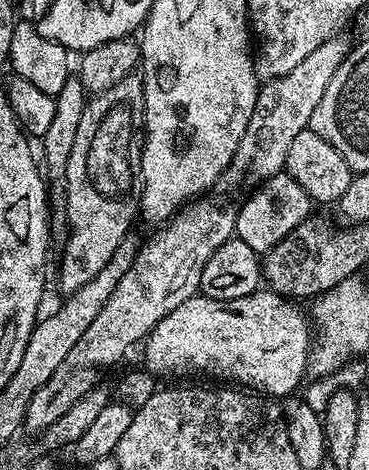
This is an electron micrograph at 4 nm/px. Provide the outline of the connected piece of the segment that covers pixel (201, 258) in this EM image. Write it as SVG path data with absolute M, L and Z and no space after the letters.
M334 36L319 44L319 48L315 48L315 52L305 57L296 68L291 68L287 76L279 76L258 89L255 112L251 112L251 120L247 120L247 132L243 132L243 140L239 140L239 148L221 179L208 194L178 210L165 228L169 230L138 249L137 259L131 264L127 276L119 280L115 292L111 292L111 300L103 304L103 312L91 320L87 332L79 336L75 348L71 348L63 364L55 368L51 380L47 380L47 384L43 384L43 388L31 398L25 417L26 431L40 432L55 424L75 400L83 400L87 392L102 385L104 378L101 377L136 342L144 343L163 316L175 312L179 304L200 291L207 260L211 260L219 244L234 237L242 202L254 188L284 171L291 140L295 140L299 132L309 129L311 112L315 112L319 100L323 100L331 76L335 76L339 64L351 49L351 42L341 37Z

